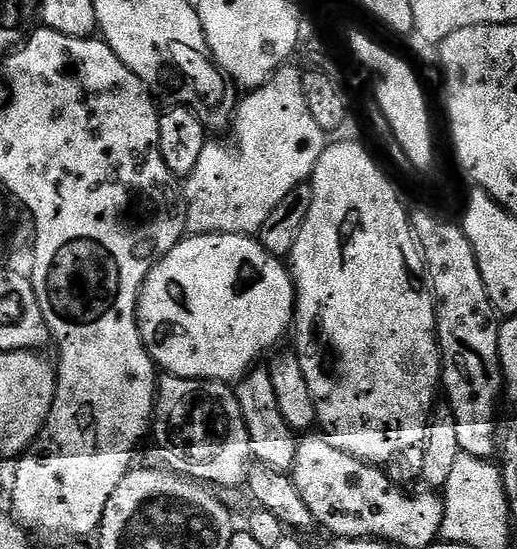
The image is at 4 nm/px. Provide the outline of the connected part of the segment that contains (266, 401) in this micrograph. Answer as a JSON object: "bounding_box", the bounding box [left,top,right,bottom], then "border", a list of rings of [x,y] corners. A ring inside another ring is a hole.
{"bounding_box":[234,366,300,471],"border":[[[261,366],[253,367],[240,378],[234,386],[234,395],[240,404],[241,416],[250,437],[250,453],[257,461],[268,464],[273,470],[289,471],[294,464],[296,448],[300,441],[295,427],[284,420],[277,403],[275,388],[269,371]]]}

